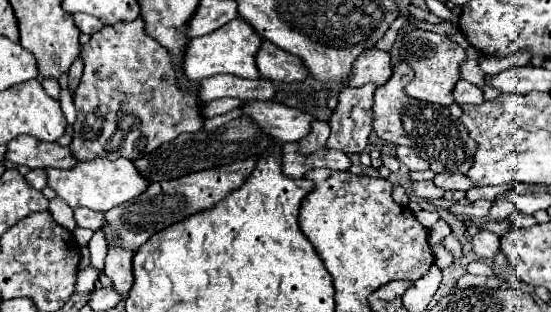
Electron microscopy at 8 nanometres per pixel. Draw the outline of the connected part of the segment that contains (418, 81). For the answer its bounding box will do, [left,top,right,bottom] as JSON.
[401,29,467,105]

